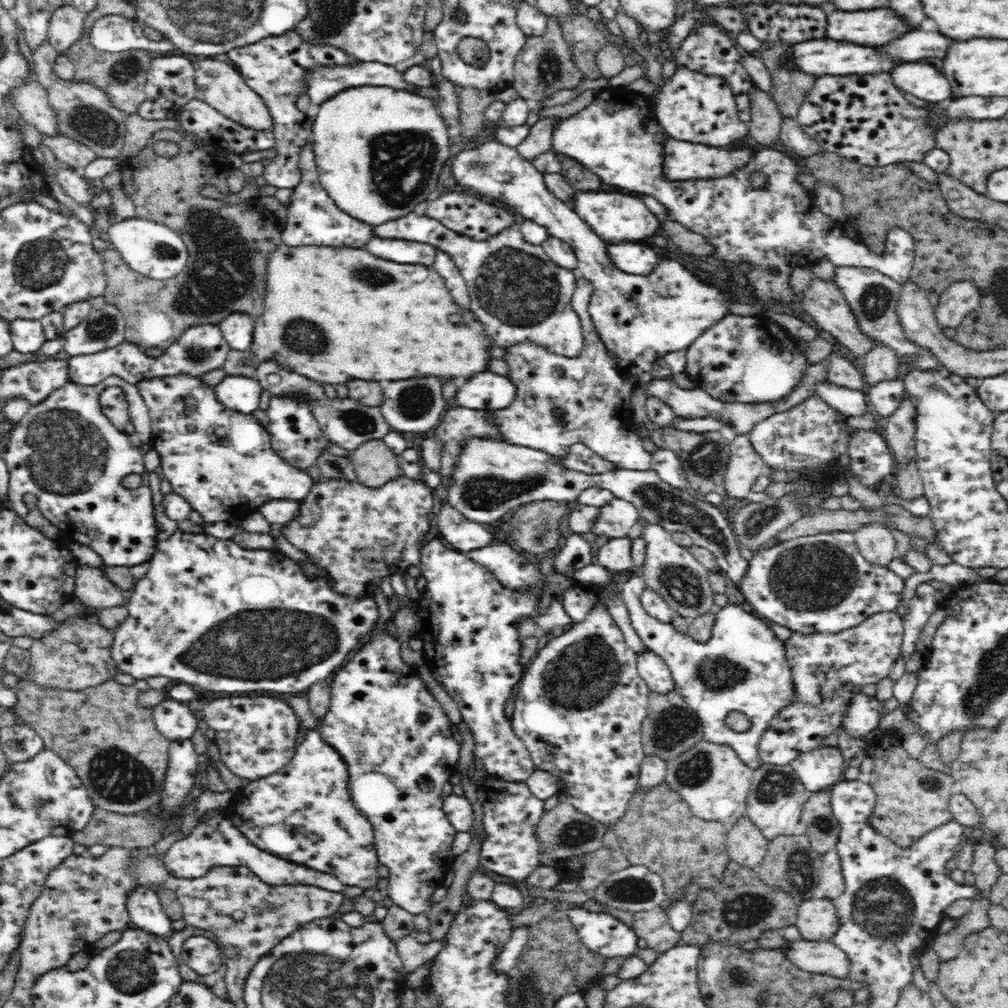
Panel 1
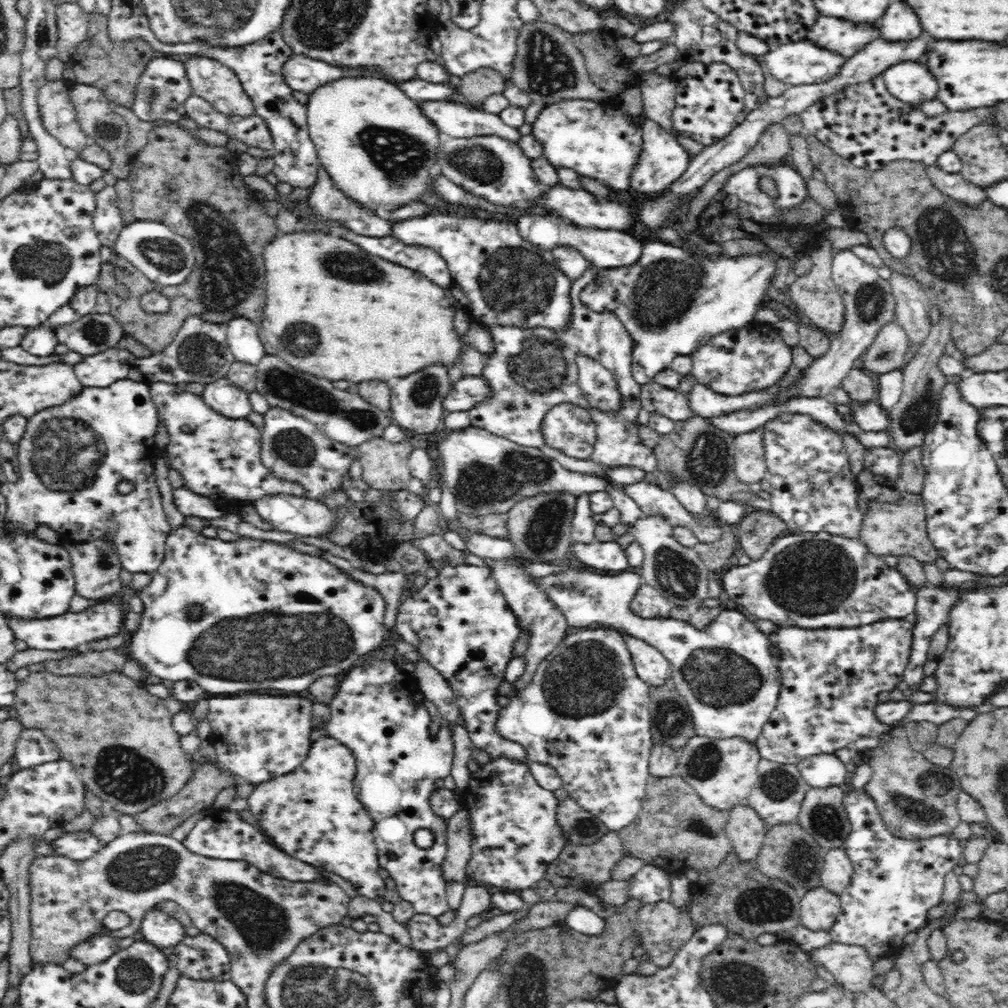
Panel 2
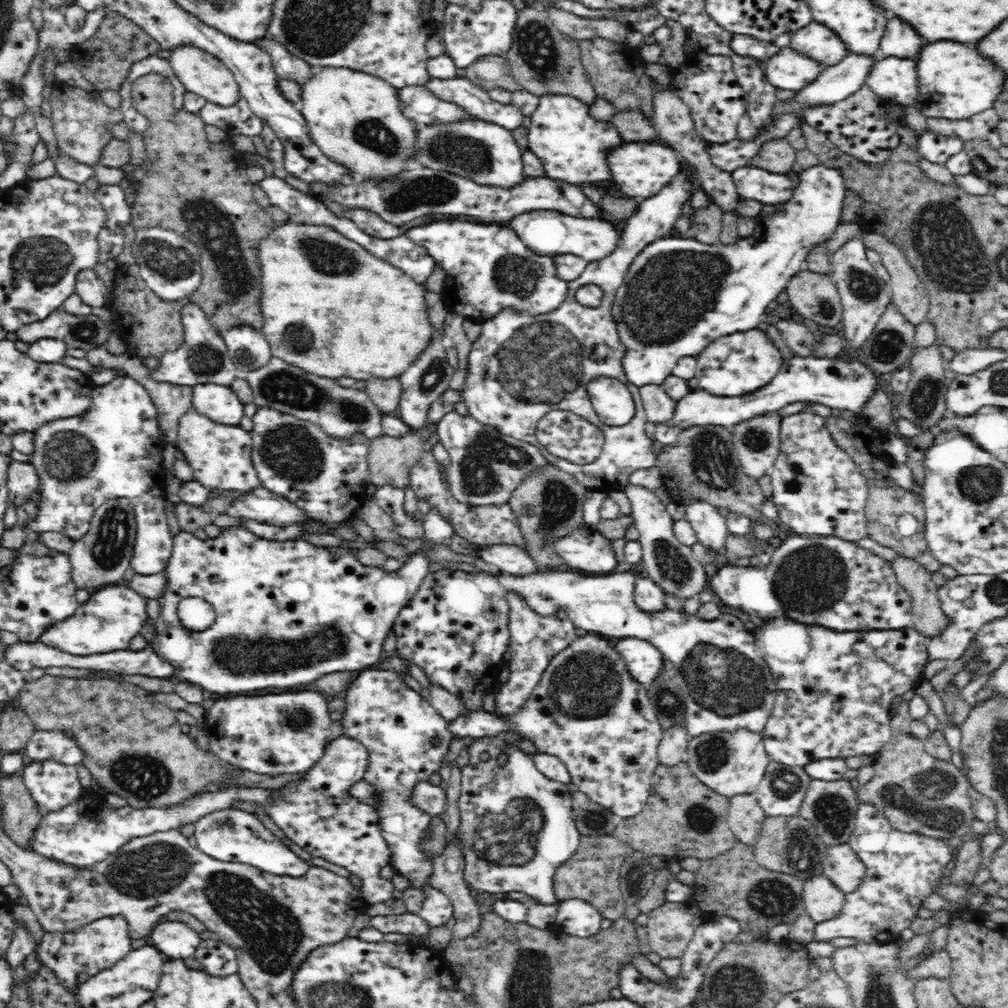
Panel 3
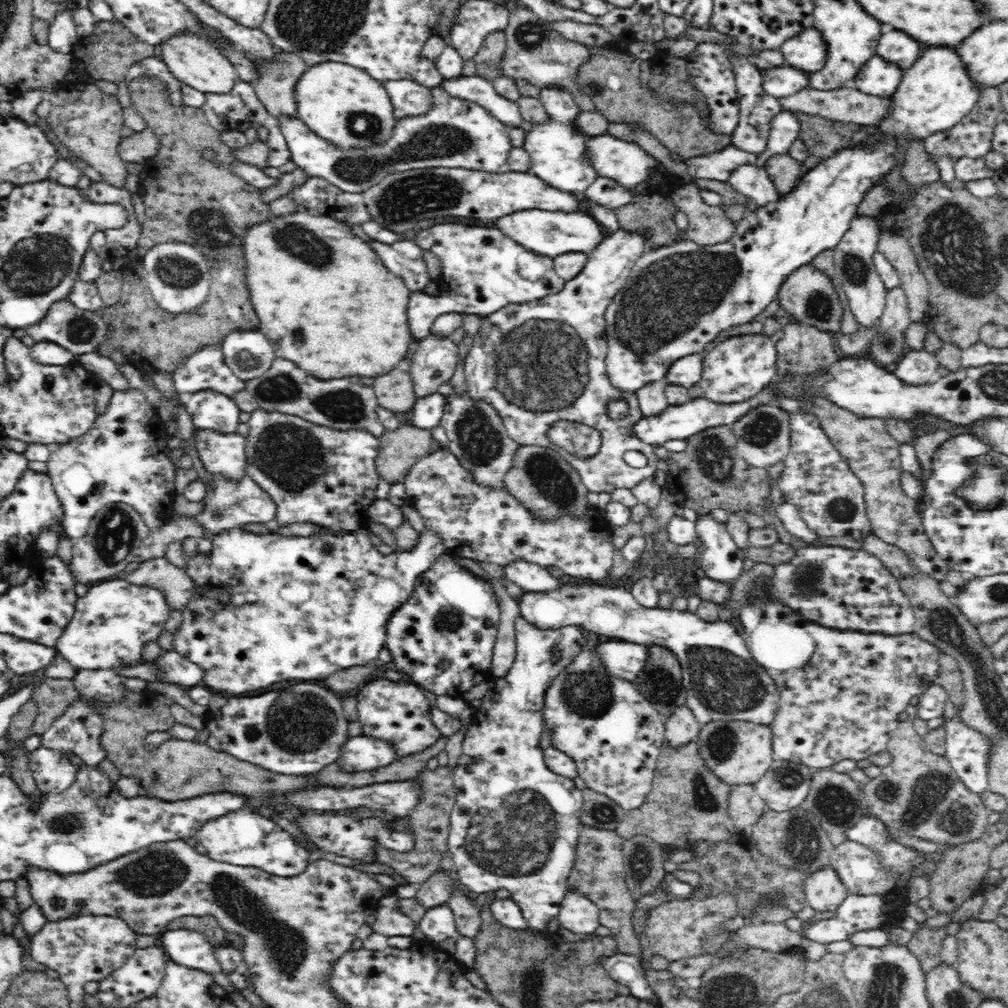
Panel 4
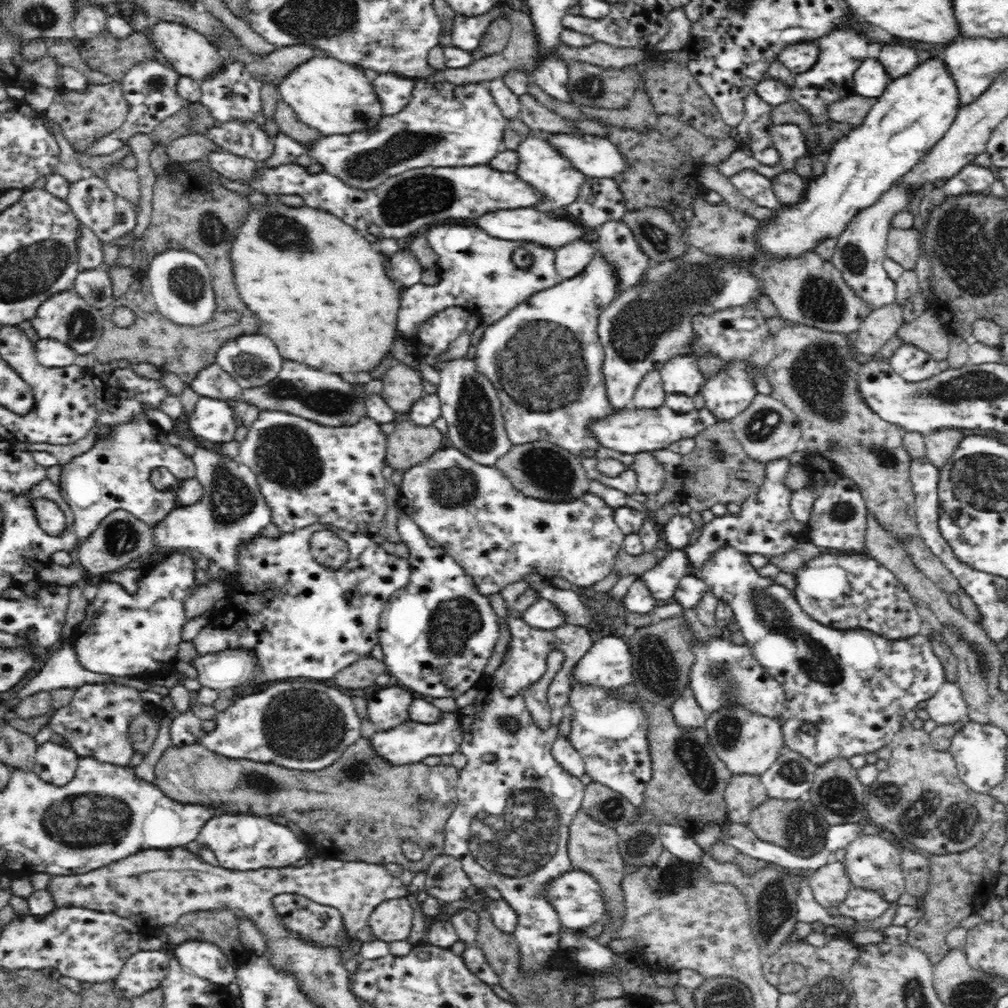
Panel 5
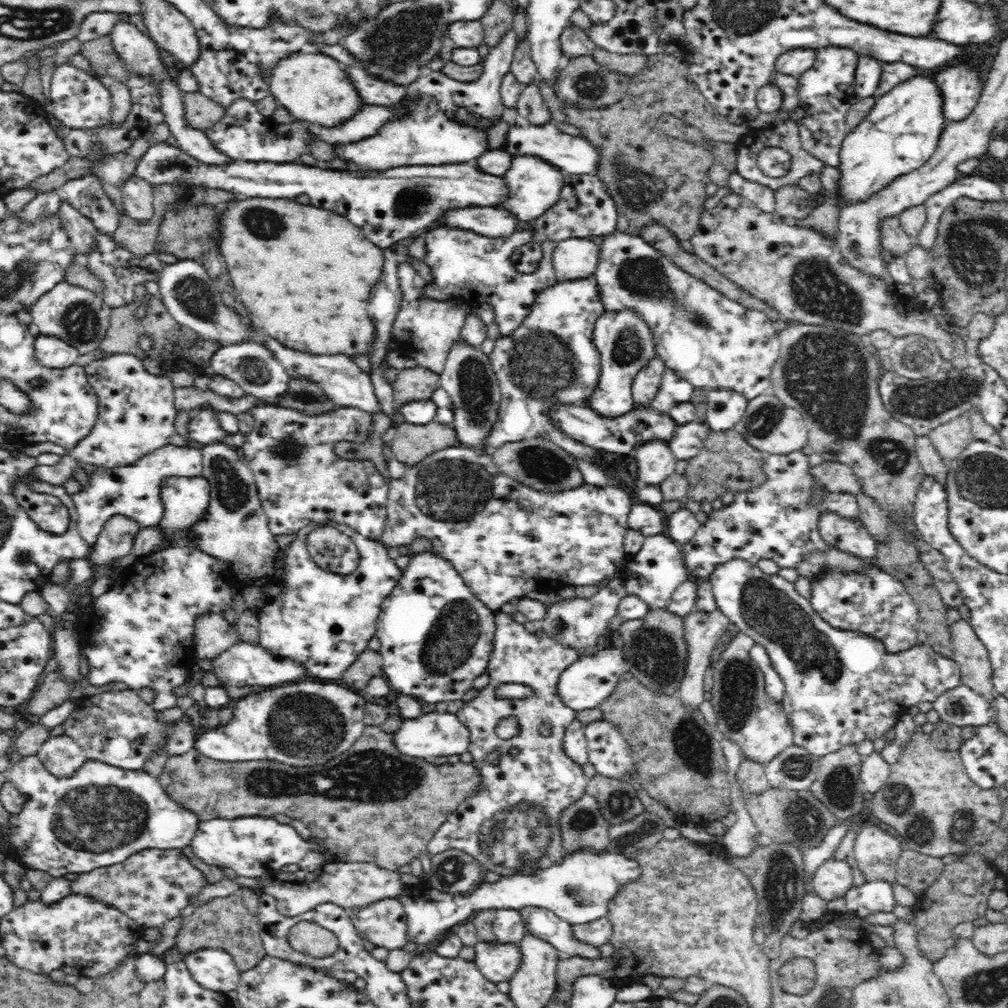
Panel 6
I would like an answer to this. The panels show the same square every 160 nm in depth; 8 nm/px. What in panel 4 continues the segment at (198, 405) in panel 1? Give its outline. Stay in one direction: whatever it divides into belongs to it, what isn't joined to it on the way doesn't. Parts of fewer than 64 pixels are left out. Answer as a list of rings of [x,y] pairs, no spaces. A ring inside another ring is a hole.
[[[196,429],[190,442],[195,444],[204,468],[228,481],[245,477],[245,436],[234,433],[222,434],[209,429]]]

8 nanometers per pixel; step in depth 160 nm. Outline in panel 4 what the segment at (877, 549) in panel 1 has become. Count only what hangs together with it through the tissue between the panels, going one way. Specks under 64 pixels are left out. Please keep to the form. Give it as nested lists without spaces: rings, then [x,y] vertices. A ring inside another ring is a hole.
[[[804,396],[799,399],[814,404],[813,407],[802,411],[815,416],[835,449],[849,462],[849,468],[864,485],[866,514],[871,522],[870,534],[890,545],[900,547],[910,560],[917,563],[921,573],[926,573],[937,581],[946,580],[946,572],[950,568],[936,553],[925,535],[922,509],[900,487],[902,465],[900,465],[899,442],[884,429],[884,421],[880,418],[861,417],[834,405],[825,398]]]

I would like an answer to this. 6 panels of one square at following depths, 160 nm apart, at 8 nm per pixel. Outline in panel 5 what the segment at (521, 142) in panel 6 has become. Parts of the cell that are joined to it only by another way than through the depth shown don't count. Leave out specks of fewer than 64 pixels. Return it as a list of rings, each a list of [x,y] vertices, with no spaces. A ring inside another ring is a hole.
[[[543,134],[543,136],[547,137],[547,140],[551,142],[580,173],[584,173],[586,177],[590,177],[591,179],[612,179],[614,175],[621,173],[624,169],[630,169],[627,158],[617,150],[617,146],[613,144],[613,142],[610,142],[607,136],[586,134]]]

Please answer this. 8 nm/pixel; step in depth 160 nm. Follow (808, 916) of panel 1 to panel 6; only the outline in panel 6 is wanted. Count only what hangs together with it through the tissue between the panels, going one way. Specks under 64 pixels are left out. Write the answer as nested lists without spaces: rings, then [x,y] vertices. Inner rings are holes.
[[[831,859],[814,872],[810,887],[814,893],[828,902],[844,897],[850,887],[854,886],[855,875],[856,872],[850,868],[848,862]]]

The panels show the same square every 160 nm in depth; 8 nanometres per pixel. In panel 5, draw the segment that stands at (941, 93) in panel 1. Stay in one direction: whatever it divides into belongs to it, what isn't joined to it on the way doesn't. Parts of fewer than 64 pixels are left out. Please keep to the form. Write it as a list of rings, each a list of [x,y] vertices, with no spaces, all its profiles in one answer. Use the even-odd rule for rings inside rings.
[[[867,58],[854,73],[855,92],[860,96],[878,98],[889,85],[890,78],[878,58]]]

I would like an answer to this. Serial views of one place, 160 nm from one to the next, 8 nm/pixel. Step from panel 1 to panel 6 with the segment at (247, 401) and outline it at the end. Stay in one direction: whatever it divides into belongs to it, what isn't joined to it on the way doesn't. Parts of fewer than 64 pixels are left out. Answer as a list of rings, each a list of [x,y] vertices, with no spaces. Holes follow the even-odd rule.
[[[200,406],[199,412],[190,419],[186,430],[188,430],[188,440],[206,446],[208,443],[216,442],[218,439],[228,440],[229,434],[224,427],[219,424],[218,410],[213,410],[211,406]]]

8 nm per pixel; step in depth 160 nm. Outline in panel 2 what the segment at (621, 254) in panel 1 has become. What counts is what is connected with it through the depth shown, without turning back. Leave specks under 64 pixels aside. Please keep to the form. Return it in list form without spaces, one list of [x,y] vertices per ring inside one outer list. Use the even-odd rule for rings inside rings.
[[[527,214],[518,216],[515,221],[517,229],[524,241],[532,243],[543,250],[552,250],[560,246],[574,247],[578,253],[584,255],[586,261],[598,266],[600,270],[612,268],[628,268],[640,260],[643,242],[638,242],[634,235],[619,230],[600,230],[592,227],[579,227],[578,225],[562,221],[554,214]]]

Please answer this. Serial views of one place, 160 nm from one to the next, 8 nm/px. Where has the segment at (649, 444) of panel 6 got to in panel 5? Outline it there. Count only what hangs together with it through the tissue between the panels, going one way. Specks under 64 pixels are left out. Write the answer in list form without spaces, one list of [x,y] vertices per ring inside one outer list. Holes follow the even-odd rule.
[[[644,451],[634,457],[633,470],[637,474],[637,490],[646,496],[658,494],[664,486],[664,468],[652,455]]]

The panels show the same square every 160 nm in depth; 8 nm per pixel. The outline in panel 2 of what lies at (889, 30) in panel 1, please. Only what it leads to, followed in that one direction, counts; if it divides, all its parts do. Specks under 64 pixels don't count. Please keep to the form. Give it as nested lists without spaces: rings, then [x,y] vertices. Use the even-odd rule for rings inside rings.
[[[820,15],[818,20],[812,25],[805,38],[814,43],[814,45],[826,51],[840,54],[842,57],[850,58],[854,54],[860,52],[862,48],[868,46],[870,42],[880,38],[880,26],[876,26],[876,30],[872,28],[872,24],[864,24],[864,22],[851,22],[843,20],[843,18],[828,17]]]

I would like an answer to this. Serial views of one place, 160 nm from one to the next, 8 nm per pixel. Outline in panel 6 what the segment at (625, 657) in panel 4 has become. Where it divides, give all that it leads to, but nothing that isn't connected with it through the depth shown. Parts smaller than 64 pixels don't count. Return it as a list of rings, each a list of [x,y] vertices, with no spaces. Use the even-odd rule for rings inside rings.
[[[607,646],[594,652],[594,656],[584,656],[582,660],[573,662],[566,670],[560,673],[556,683],[556,694],[564,706],[575,712],[596,708],[601,702],[612,694],[616,686],[617,678],[628,670],[628,663],[624,657],[624,651],[616,650],[614,646]]]

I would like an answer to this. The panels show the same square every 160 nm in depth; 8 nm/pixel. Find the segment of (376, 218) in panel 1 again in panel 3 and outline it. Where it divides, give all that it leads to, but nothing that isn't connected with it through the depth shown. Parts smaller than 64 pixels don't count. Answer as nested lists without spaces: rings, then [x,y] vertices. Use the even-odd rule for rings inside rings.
[[[319,67],[315,75],[302,85],[301,99],[301,113],[305,117],[310,138],[326,157],[346,167],[350,176],[356,173],[364,181],[386,182],[410,168],[409,160],[416,154],[416,150],[412,150],[412,140],[417,137],[419,125],[404,116],[399,89],[383,78],[352,70],[350,67]]]

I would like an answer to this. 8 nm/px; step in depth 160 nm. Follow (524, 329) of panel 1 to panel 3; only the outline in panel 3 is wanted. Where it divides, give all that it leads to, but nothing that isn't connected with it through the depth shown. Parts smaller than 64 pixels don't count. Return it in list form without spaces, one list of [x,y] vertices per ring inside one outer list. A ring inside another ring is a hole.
[[[446,219],[444,222],[421,223],[416,228],[406,230],[404,235],[428,250],[430,256],[446,272],[442,299],[451,313],[483,323],[492,319],[496,310],[527,310],[524,314],[529,315],[552,314],[553,310],[558,310],[564,304],[569,290],[568,282],[560,279],[553,258],[529,250],[508,224],[472,224],[464,220]],[[616,378],[593,379],[588,384],[588,397],[594,412],[608,427],[620,427],[630,422],[635,414],[635,404],[629,385]]]

